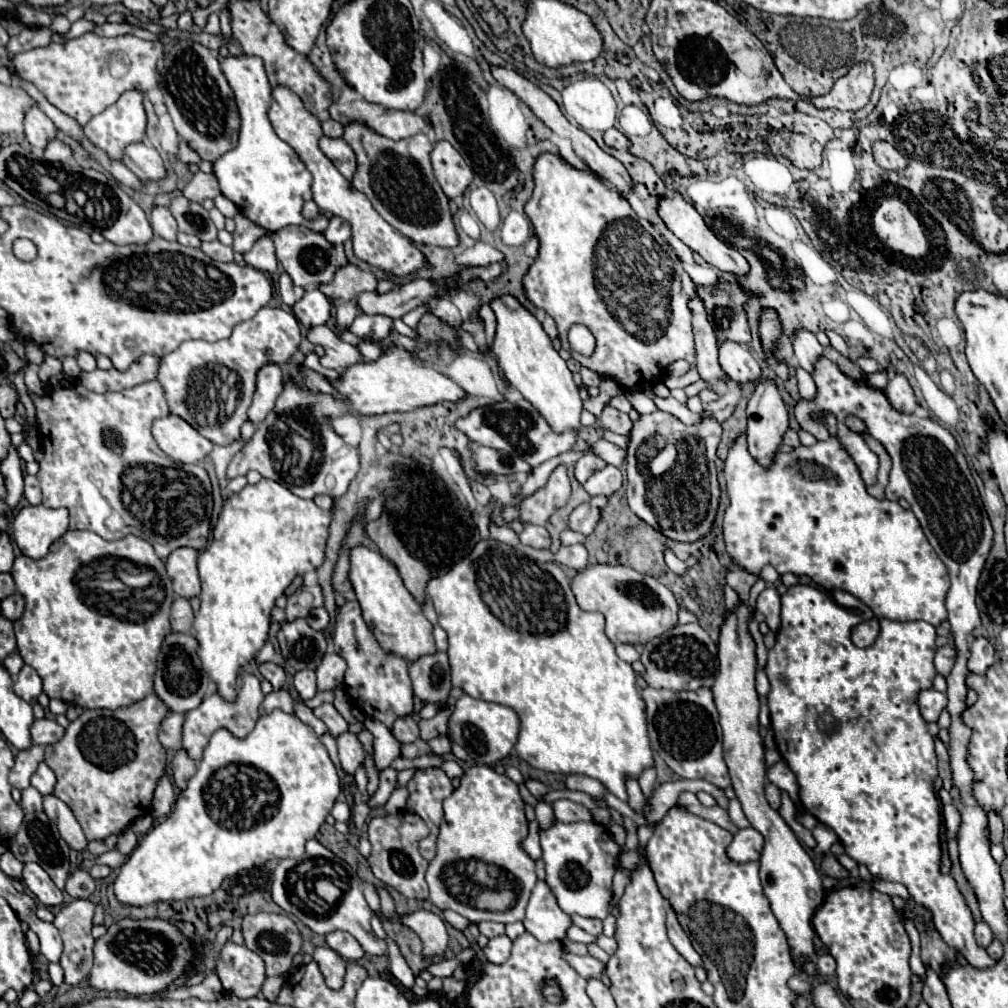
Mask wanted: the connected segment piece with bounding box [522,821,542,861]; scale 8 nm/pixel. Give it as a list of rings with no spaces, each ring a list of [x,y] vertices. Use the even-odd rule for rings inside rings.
[[[536,821],[529,822],[528,837],[524,839],[522,847],[524,847],[524,851],[526,851],[534,861],[536,861],[536,859],[540,859],[542,849],[540,841],[538,841],[538,823],[536,823]]]

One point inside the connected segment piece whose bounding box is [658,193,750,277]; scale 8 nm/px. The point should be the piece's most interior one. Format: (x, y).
(683, 220)

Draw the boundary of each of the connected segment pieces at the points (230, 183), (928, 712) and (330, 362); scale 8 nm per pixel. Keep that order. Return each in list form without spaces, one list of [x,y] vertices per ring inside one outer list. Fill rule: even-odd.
[[[228,55],[222,61],[222,71],[234,91],[236,105],[240,111],[242,127],[240,127],[240,141],[236,149],[224,153],[214,163],[214,175],[220,183],[220,191],[228,197],[244,217],[264,227],[268,233],[276,233],[288,225],[302,225],[316,233],[324,233],[328,227],[326,217],[318,217],[316,221],[306,221],[300,213],[302,205],[312,199],[312,175],[306,165],[298,159],[294,149],[284,143],[270,125],[268,119],[268,105],[270,105],[270,83],[264,73],[264,63],[260,57]]]
[[[926,689],[920,691],[918,695],[918,705],[920,705],[920,713],[928,723],[936,723],[940,713],[944,711],[948,701],[944,701],[944,693],[936,691],[936,689]]]
[[[326,325],[324,327],[312,327],[308,331],[308,339],[310,339],[310,343],[322,345],[326,349],[326,355],[320,359],[322,367],[342,371],[348,365],[354,365],[354,363],[362,363],[364,361],[364,357],[360,355],[360,351],[354,345],[348,345],[348,343],[340,341],[332,333],[332,329],[328,329]]]

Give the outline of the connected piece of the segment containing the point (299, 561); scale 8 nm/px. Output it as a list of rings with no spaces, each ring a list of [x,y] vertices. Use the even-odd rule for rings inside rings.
[[[262,479],[256,485],[246,485],[240,493],[234,493],[222,509],[222,515],[212,531],[212,543],[198,557],[198,573],[202,583],[200,611],[194,619],[192,631],[198,641],[198,657],[214,681],[216,693],[224,701],[236,701],[236,679],[240,671],[256,659],[258,651],[268,639],[272,607],[284,589],[292,583],[296,575],[316,569],[324,561],[324,549],[328,539],[328,527],[332,513],[320,509],[314,501],[306,501],[290,493],[276,481]]]

